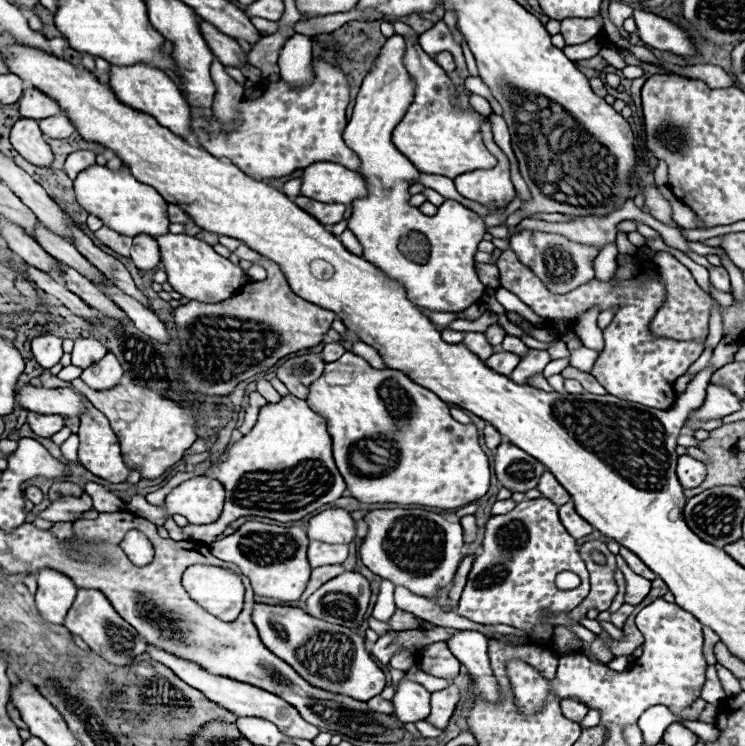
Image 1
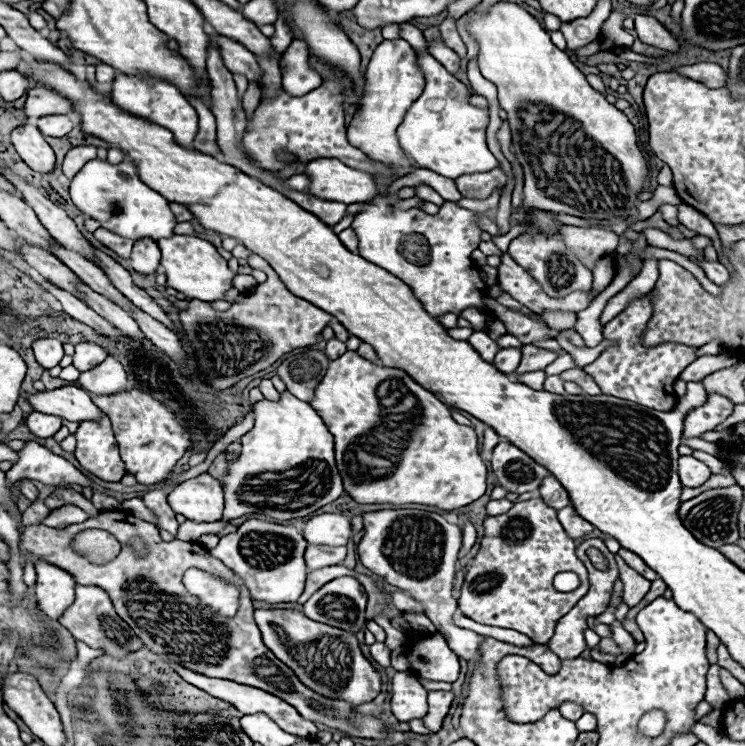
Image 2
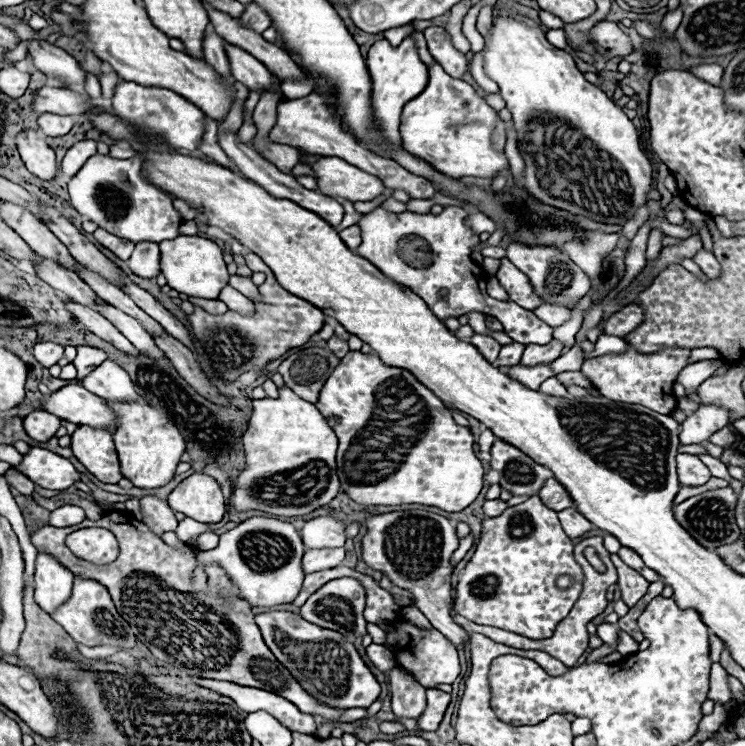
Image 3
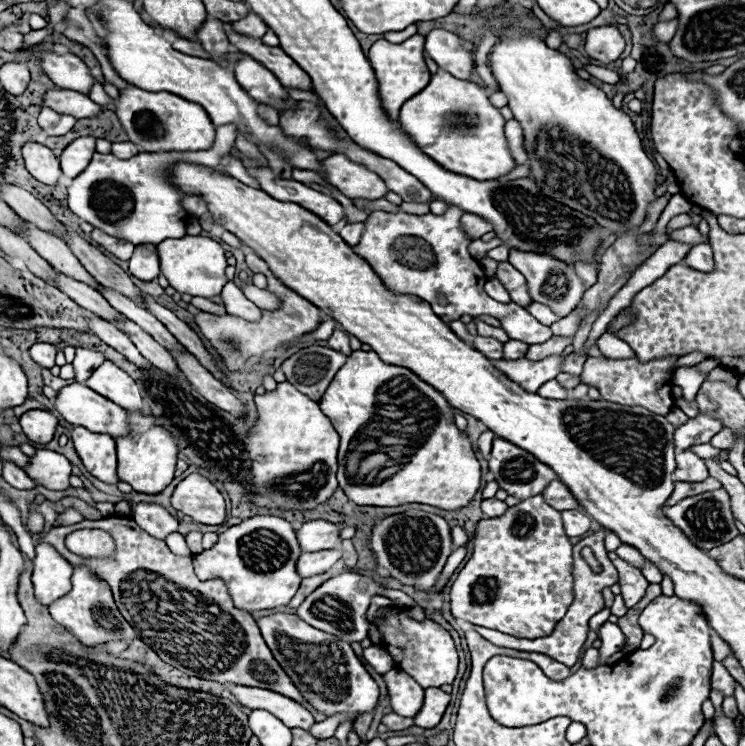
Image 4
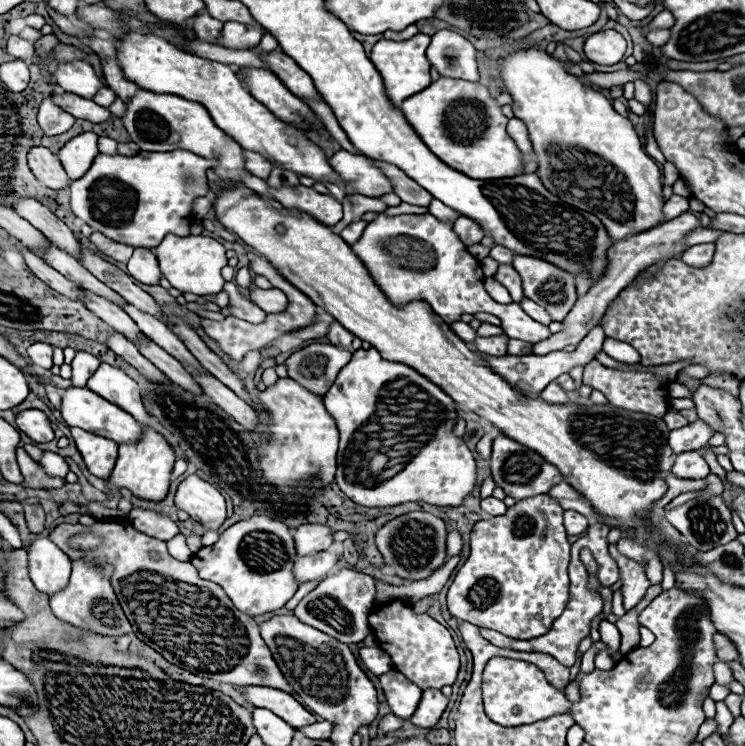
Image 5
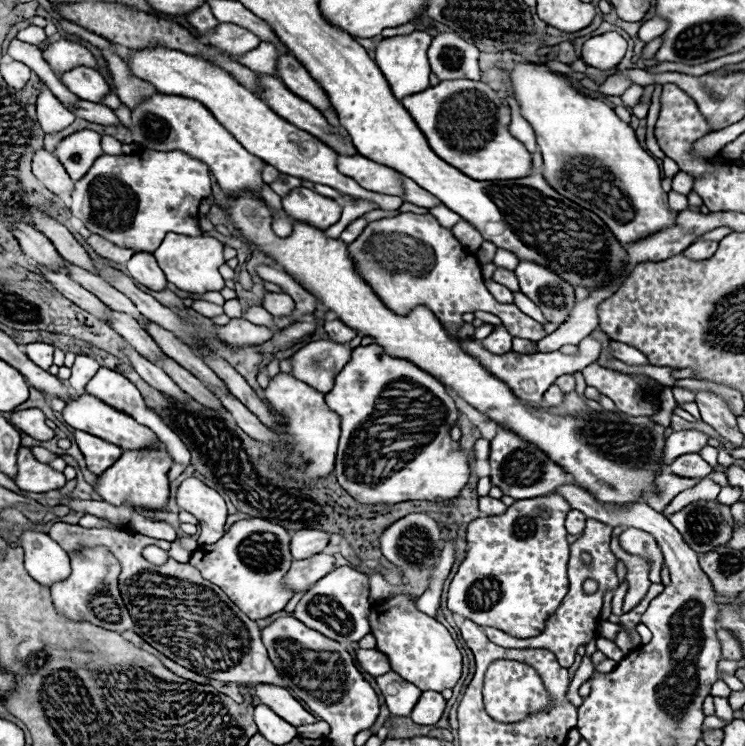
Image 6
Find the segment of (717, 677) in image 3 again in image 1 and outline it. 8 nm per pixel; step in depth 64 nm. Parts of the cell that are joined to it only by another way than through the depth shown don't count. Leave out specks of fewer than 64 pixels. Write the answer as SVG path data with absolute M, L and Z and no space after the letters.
M708 666L706 668L706 682L702 686L702 692L700 692L700 698L706 700L708 704L714 704L714 706L720 706L720 702L724 702L726 694L718 682L718 676L716 676L716 668L714 666Z

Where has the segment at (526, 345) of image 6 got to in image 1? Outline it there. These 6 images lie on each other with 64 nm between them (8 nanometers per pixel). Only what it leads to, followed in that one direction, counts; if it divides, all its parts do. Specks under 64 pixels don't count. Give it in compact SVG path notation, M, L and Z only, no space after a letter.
M496 352L496 354L492 354L484 364L486 364L488 368L492 368L494 372L508 376L508 374L512 374L512 370L518 366L518 362L520 362L520 358L518 358L516 354L512 354L512 352Z

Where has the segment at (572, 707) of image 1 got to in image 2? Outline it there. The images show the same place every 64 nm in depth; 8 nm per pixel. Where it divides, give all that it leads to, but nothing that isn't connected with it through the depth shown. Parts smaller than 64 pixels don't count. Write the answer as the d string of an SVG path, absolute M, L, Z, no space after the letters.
M564 702L564 704L560 704L558 710L560 710L562 716L568 718L568 720L578 720L578 718L584 714L582 706L578 706L578 704L574 704L574 702Z

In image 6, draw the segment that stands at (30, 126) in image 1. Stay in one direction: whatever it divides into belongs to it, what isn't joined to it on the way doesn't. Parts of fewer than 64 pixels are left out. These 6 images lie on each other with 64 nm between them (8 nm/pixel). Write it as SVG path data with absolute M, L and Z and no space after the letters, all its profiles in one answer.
M38 150L32 156L32 172L54 194L72 192L74 182L68 178L68 174L62 168L62 164L58 162L58 158L54 154L50 154L48 150Z

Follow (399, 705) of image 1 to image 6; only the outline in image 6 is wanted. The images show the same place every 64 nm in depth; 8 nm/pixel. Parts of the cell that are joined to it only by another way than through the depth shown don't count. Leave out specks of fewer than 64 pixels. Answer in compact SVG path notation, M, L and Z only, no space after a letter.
M388 672L384 676L378 676L376 682L378 682L378 688L380 688L392 716L410 716L422 690L416 688L414 684L406 682L396 672Z

